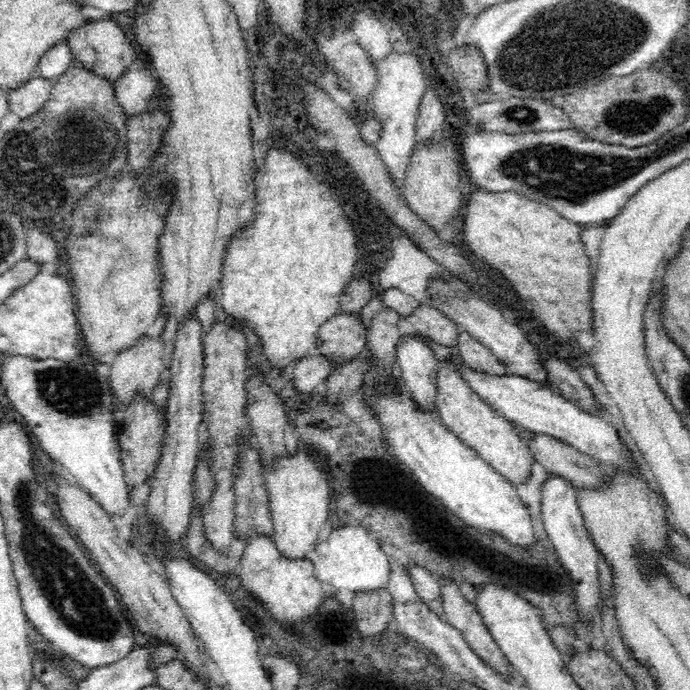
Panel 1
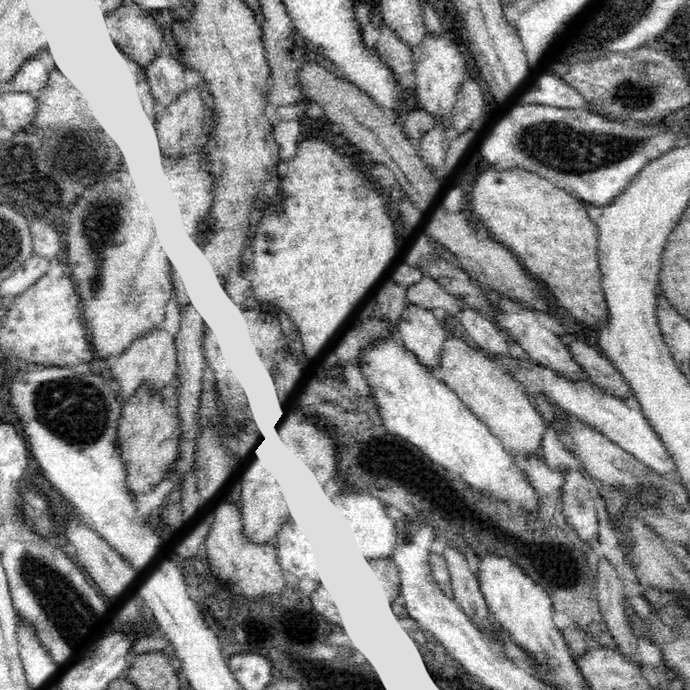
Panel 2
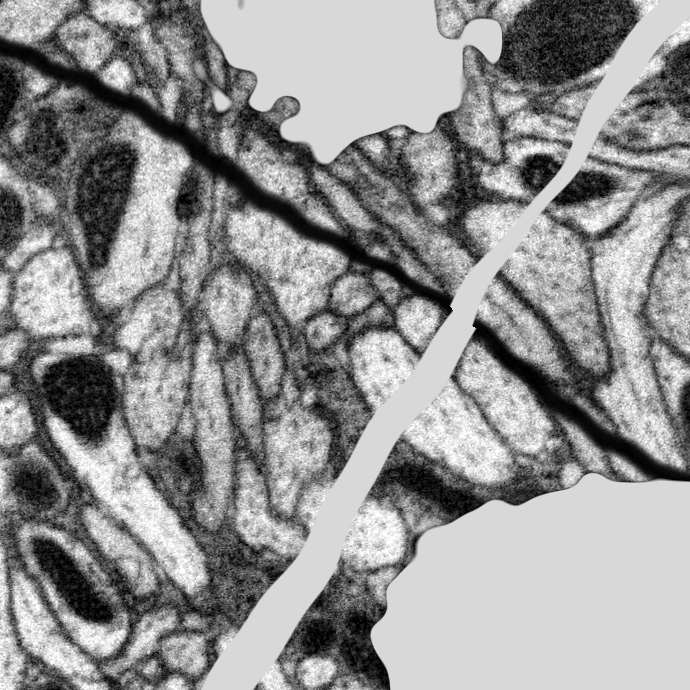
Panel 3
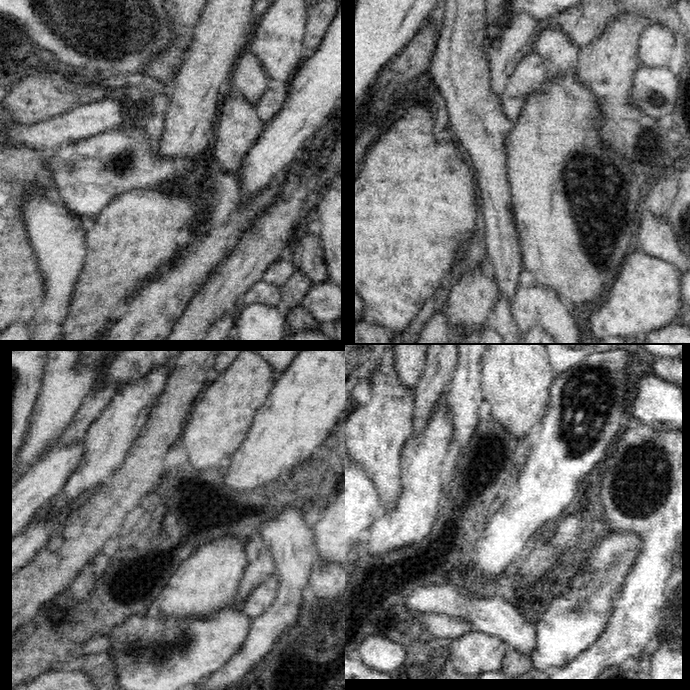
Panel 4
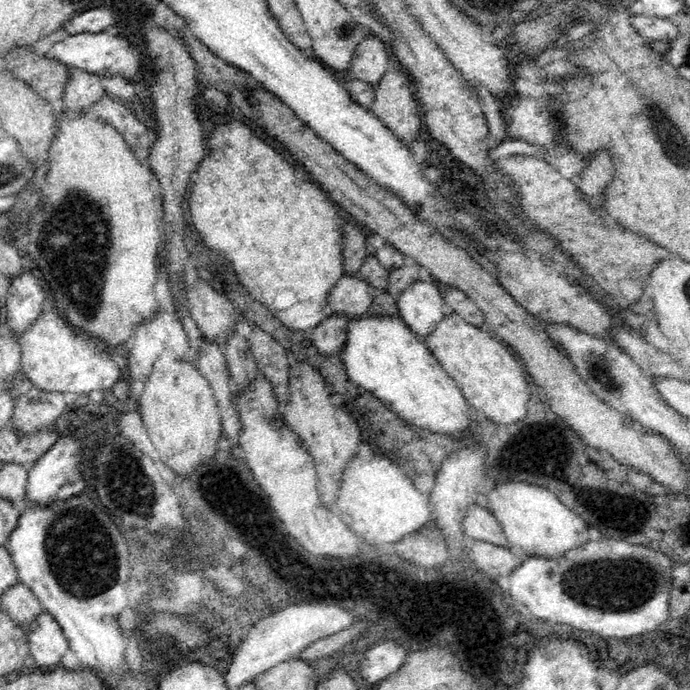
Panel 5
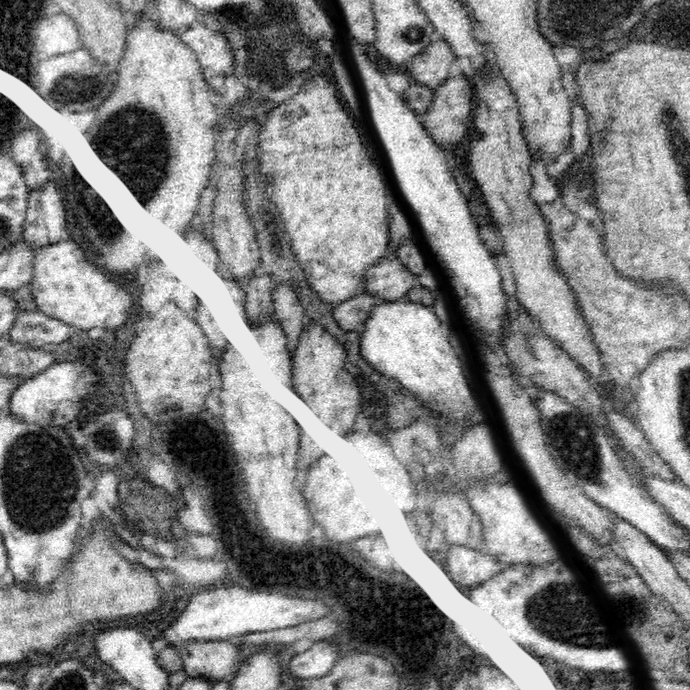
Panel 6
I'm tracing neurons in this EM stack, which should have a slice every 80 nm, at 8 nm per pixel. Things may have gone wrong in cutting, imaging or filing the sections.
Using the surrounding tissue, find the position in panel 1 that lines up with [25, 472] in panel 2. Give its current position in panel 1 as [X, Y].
[34, 456]

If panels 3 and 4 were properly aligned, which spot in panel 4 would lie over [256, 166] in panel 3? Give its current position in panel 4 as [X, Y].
[414, 149]

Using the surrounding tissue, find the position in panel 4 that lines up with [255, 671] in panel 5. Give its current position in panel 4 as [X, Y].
[499, 630]

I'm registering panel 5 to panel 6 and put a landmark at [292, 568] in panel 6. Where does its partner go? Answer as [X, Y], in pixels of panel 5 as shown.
[343, 571]

